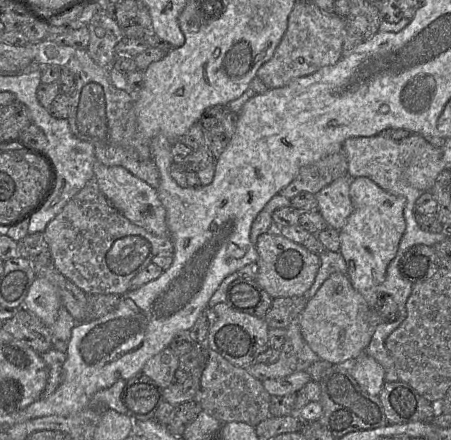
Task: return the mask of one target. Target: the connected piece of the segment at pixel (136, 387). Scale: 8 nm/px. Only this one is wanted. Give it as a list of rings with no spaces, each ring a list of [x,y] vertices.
[[[139,373],[126,380],[122,402],[133,421],[155,419],[163,401],[163,388],[146,375]]]

